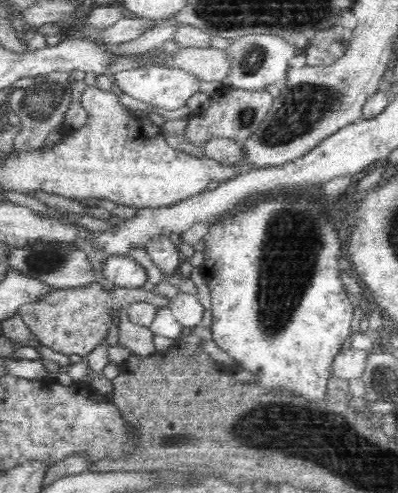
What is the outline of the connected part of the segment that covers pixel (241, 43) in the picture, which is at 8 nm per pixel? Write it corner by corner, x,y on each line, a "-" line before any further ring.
247,34
233,39
225,52
231,56
231,67
222,82
224,87
255,91
264,89
268,84
282,85
290,68
289,60
298,55
300,50
290,46
280,36

